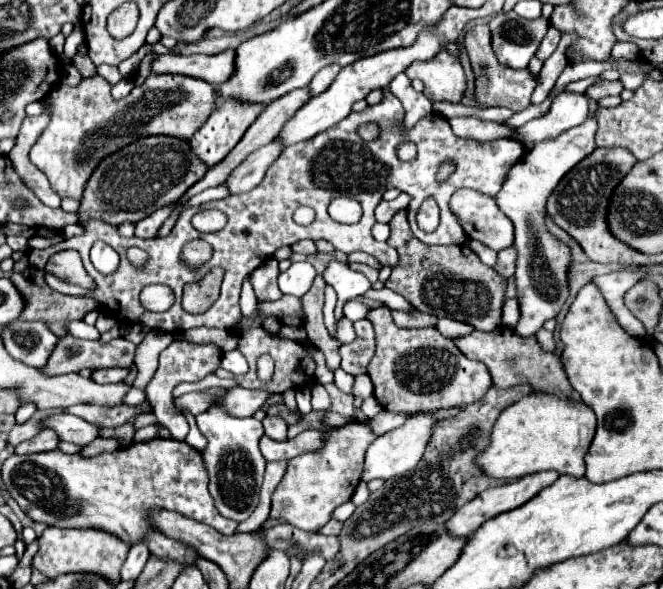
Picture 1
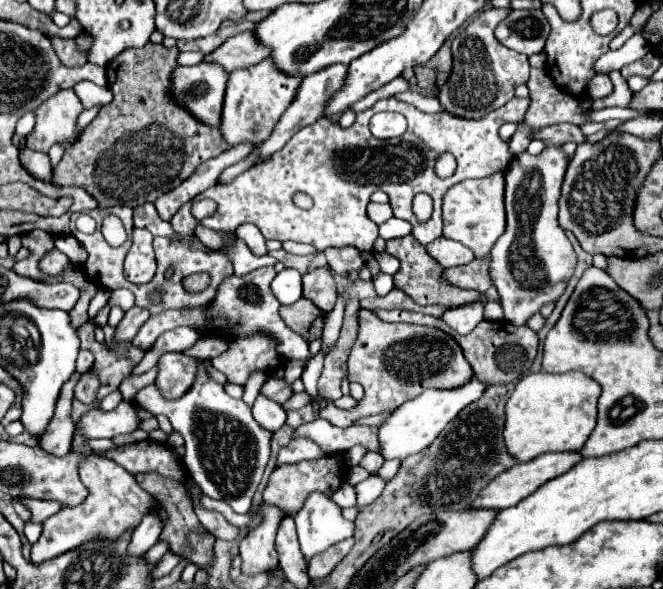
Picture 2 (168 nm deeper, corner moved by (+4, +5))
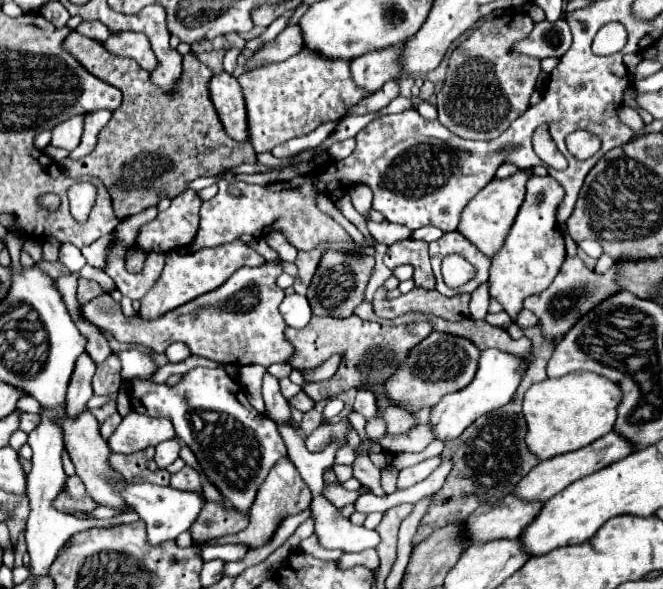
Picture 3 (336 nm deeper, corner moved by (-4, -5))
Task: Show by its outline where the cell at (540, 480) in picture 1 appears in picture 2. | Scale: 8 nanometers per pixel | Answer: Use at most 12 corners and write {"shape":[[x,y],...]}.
{"shape":[[548,453],[516,463],[472,507],[506,509],[566,473],[580,453]]}

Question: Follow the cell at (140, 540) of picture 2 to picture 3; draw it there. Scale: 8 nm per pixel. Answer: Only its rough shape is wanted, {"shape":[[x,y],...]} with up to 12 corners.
{"shape":[[116,481],[146,523],[152,545],[188,531],[204,497],[152,483]]}

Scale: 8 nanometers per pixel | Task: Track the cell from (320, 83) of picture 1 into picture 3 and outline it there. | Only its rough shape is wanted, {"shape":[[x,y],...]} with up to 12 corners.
{"shape":[[406,41],[354,59],[356,85],[378,91],[400,71],[396,59]]}

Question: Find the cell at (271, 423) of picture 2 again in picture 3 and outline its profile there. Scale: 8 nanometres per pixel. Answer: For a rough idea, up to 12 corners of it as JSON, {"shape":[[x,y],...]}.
{"shape":[[270,373],[262,379],[268,417],[288,425],[288,401],[280,393],[278,379]]}

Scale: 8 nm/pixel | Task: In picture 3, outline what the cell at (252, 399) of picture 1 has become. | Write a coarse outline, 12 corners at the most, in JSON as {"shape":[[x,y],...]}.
{"shape":[[300,391],[290,399],[290,405],[306,413],[316,403]]}

